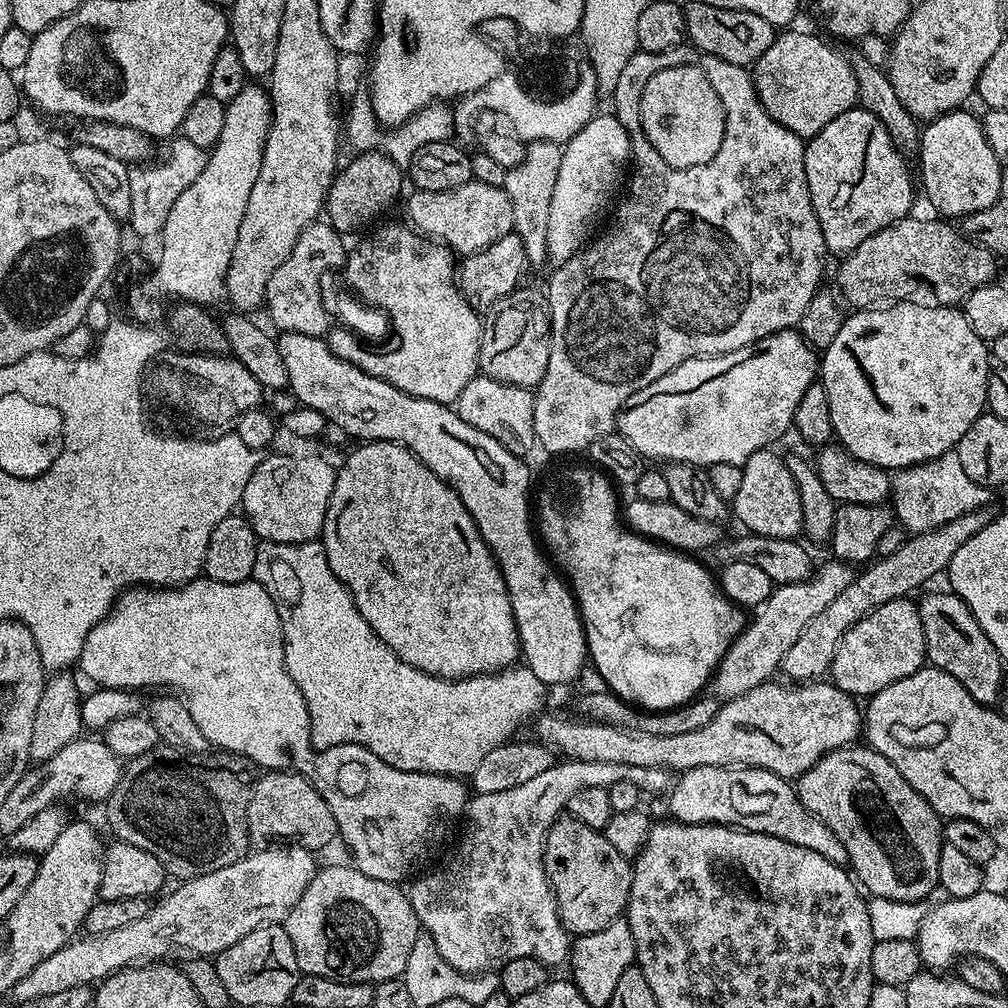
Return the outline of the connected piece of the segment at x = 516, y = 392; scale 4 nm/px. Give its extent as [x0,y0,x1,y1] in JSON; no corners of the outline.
[454,374,537,458]

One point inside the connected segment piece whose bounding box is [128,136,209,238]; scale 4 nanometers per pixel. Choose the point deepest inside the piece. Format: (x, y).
(154, 188)

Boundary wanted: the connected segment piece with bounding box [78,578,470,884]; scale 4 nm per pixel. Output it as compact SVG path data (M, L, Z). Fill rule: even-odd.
M197 578L186 584L175 588L154 588L151 586L141 586L139 588L129 588L120 593L116 598L112 609L107 616L103 616L86 634L82 654L78 661L78 668L84 671L84 676L88 680L93 680L93 685L100 688L123 688L125 690L141 690L140 688L156 688L159 684L169 684L182 697L188 705L190 717L198 724L198 729L208 739L211 747L216 750L226 752L236 752L240 756L245 756L257 769L260 770L287 770L289 772L300 773L313 784L314 790L325 799L327 806L337 822L339 839L344 839L346 847L352 851L351 863L362 874L370 878L378 878L382 882L400 884L407 881L413 875L412 867L416 863L424 864L428 860L428 855L439 846L444 840L444 835L448 832L448 827L457 820L465 811L470 799L470 788L463 779L455 776L442 776L438 772L407 772L406 770L394 770L378 754L374 754L369 748L356 748L353 756L339 756L341 753L336 750L317 750L312 746L310 738L310 718L306 710L306 702L302 698L302 690L290 678L290 674L284 665L284 627L280 621L280 615L276 609L274 598L259 584L255 578L243 580L242 582L218 582L207 578Z

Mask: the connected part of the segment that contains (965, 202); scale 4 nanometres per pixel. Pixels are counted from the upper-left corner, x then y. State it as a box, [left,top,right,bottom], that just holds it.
[918,110,1002,218]

